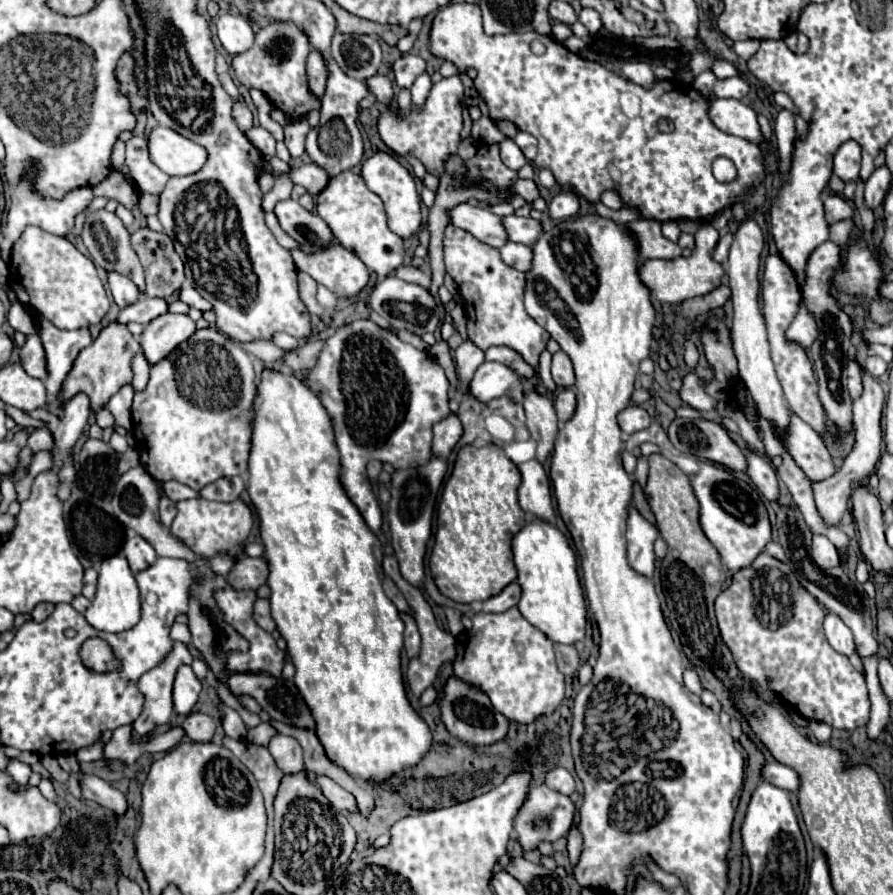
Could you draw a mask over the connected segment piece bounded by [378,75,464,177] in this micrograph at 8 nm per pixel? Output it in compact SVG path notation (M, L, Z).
M460 75L442 79L432 85L426 103L422 107L412 105L406 117L400 117L400 109L390 105L378 119L380 139L398 157L408 159L408 155L414 155L426 167L428 173L440 177L444 173L448 157L458 153L460 131L462 131L462 99L464 99L464 85L460 81Z

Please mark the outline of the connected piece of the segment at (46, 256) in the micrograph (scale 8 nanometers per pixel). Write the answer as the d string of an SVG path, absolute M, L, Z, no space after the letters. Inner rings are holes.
M26 227L16 241L12 249L12 271L18 275L18 285L12 289L20 303L34 309L60 329L98 325L110 307L94 263L68 239L50 235L40 227Z

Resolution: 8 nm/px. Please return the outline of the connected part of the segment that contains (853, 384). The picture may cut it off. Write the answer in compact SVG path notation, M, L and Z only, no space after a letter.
M856 361L848 363L848 391L852 399L858 399L862 393L862 377L860 377L860 365Z

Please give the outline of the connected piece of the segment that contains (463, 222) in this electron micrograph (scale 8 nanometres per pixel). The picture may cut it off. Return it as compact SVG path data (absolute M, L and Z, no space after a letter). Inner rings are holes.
M460 203L448 209L448 217L452 225L472 233L478 241L486 245L502 247L508 241L506 231L502 227L502 219L484 207L472 207L470 203Z

